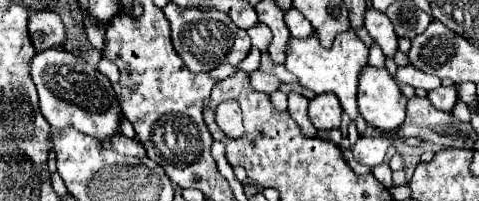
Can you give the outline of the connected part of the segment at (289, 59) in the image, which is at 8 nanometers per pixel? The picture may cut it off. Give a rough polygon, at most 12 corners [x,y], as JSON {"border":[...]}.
{"border":[[343,31],[327,49],[291,37],[285,69],[305,89],[335,93],[357,119],[367,47]]}

